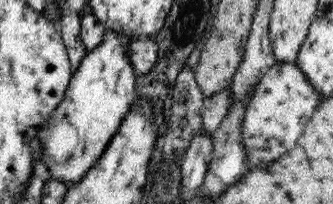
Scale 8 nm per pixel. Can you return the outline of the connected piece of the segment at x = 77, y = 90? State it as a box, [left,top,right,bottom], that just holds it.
[37,29,138,186]

